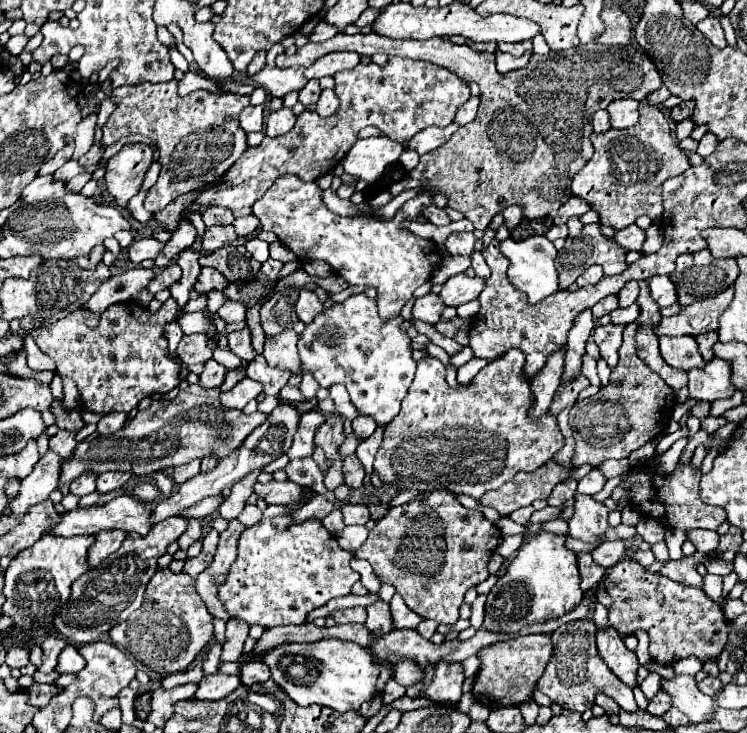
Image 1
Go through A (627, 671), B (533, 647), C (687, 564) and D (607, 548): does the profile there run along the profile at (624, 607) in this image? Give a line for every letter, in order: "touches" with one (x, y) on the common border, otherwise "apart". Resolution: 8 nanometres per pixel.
A: touches (616, 631)
B: apart
C: touches (677, 582)
D: touches (617, 563)

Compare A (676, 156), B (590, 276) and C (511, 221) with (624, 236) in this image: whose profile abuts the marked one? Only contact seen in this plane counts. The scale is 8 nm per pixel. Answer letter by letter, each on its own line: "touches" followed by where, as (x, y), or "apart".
A: touches (625, 226)
B: apart
C: apart

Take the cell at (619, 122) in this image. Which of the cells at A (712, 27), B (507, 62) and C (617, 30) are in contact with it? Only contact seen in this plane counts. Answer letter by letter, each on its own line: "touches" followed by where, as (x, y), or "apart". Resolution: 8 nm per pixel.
A: apart
B: apart
C: apart

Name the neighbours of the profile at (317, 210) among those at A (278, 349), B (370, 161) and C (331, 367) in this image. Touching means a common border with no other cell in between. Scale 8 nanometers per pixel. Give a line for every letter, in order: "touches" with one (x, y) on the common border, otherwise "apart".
A: apart
B: apart
C: touches (379, 313)

